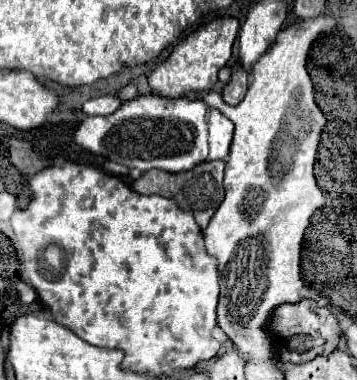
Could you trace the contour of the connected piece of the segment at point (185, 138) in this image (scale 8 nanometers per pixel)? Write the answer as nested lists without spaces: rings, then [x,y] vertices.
[[[140,96],[128,100],[110,116],[86,116],[76,130],[76,142],[92,154],[142,172],[152,168],[184,172],[208,160],[226,160],[232,134],[234,124],[202,100]]]

